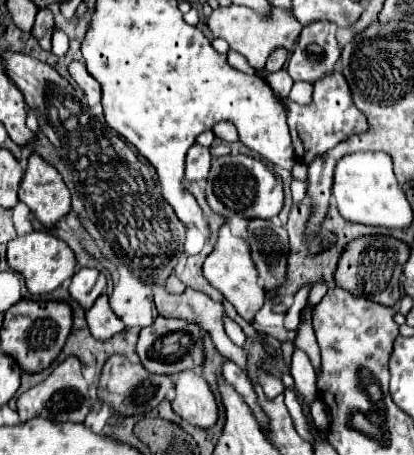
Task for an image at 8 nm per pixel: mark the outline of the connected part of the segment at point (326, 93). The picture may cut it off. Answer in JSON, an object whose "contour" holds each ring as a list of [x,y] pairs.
{"contour":[[[335,71],[333,75],[325,75],[325,79],[317,79],[317,83],[313,83],[311,103],[299,105],[293,103],[291,99],[283,99],[283,105],[287,111],[287,125],[293,139],[295,159],[305,165],[317,159],[317,155],[325,155],[325,151],[333,149],[337,143],[345,141],[347,137],[365,133],[369,125],[365,115],[361,115],[361,111],[355,107],[349,85],[345,83],[341,71]]]}

